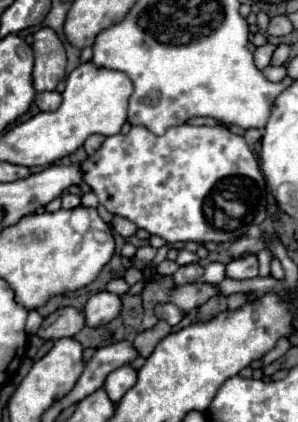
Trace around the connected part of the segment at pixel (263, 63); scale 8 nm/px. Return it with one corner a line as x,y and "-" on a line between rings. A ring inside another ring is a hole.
267,43
263,47
257,47
257,51
255,51
255,67
265,69
271,63
273,51
275,51
275,45
271,45
271,43

